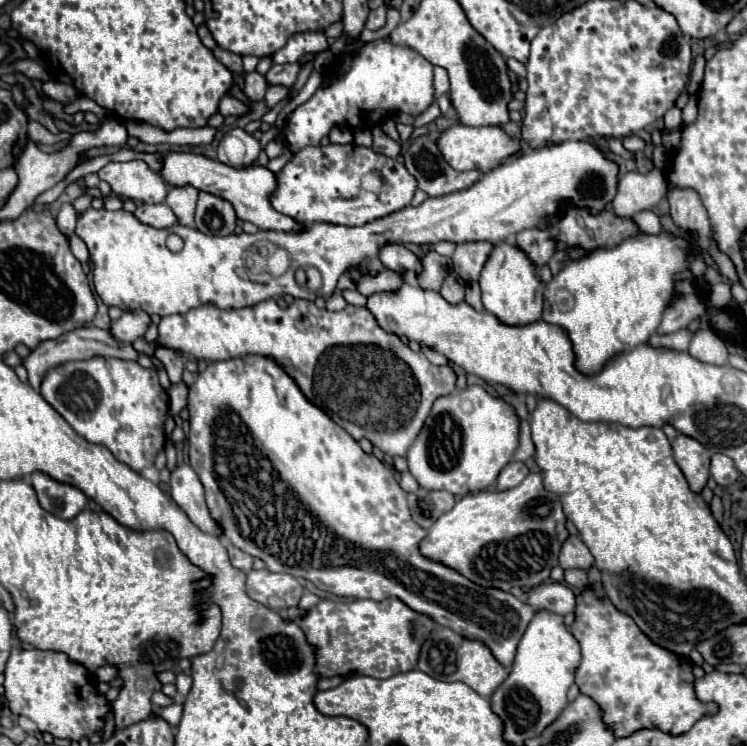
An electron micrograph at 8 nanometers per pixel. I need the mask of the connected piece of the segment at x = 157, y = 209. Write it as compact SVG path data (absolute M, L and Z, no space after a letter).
M139 203L137 209L135 209L135 217L145 223L145 225L151 225L155 229L165 229L165 227L171 227L177 219L175 219L175 213L163 205L163 203L157 203L157 205L147 205L147 203Z

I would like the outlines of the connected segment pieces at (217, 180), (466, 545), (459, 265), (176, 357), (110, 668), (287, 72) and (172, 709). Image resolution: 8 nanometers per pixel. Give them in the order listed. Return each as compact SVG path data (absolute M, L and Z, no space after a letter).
M159 153L157 157L161 159L159 175L163 177L163 181L167 185L171 185L171 187L191 185L199 191L221 197L235 207L235 213L241 221L251 221L259 229L275 229L275 231L299 231L301 229L301 225L295 223L291 217L279 215L271 207L269 195L275 189L275 175L269 169L265 169L261 165L233 169L229 165L207 159L203 155L193 155L193 153Z
M529 473L513 489L481 491L459 499L451 511L429 527L427 537L419 543L421 555L461 573L481 587L509 591L515 585L521 589L541 585L557 565L559 547L567 539L559 497L545 491L541 481L539 473Z
M461 243L461 245L457 245L455 253L451 255L455 273L467 283L477 281L491 251L493 251L491 243Z
M155 345L155 357L163 363L169 381L171 383L181 383L181 373L183 373L183 359L179 351L173 351L163 345Z
M103 665L103 667L99 667L97 671L95 671L95 677L99 679L99 681L113 681L115 677L119 675L119 669L115 667L115 665Z
M287 63L287 65L273 65L269 69L269 73L265 75L269 85L285 85L285 87L291 87L301 71L301 63Z
M177 701L177 703L169 705L169 707L157 707L157 709L153 711L155 717L161 717L161 719L167 721L171 727L177 727L177 725L179 725L181 713L183 713L183 705L181 705L181 701Z

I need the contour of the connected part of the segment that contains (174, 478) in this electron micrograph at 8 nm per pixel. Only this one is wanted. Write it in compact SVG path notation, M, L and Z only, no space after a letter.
M177 465L171 471L171 499L187 513L187 517L205 533L217 533L221 535L219 527L215 527L215 521L211 519L205 499L203 499L203 485L199 483L197 473L189 465Z

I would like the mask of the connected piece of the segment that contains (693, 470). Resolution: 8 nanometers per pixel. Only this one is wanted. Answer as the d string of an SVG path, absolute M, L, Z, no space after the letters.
M679 433L675 441L671 443L673 457L683 475L687 477L691 489L695 493L701 493L709 479L709 457L711 453L693 437Z

